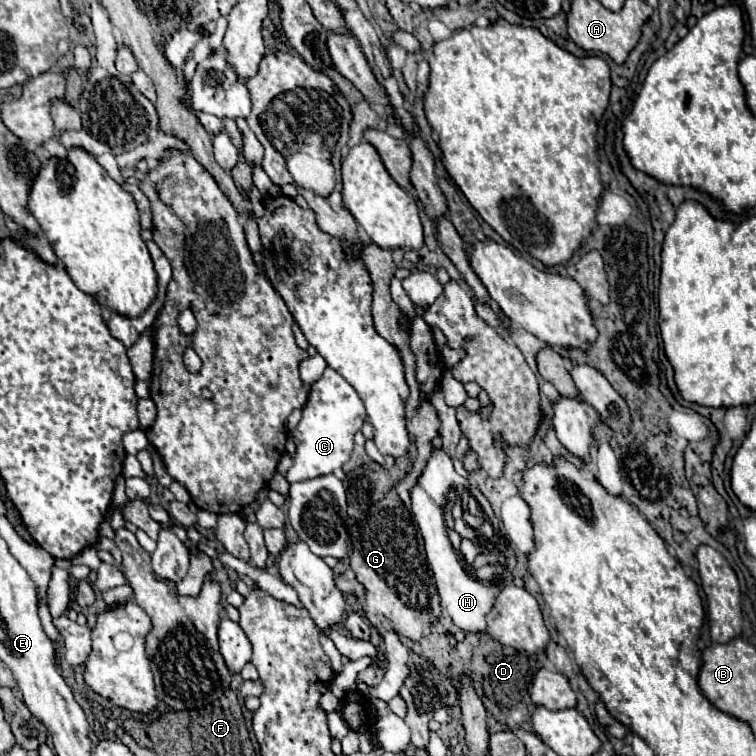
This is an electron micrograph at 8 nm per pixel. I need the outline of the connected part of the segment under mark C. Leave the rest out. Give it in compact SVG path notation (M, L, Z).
M326 367L324 375L312 385L308 401L302 407L302 419L292 431L296 441L296 457L290 471L286 473L286 479L304 481L340 471L352 455L354 435L360 431L364 419L366 411L356 391L334 369Z

